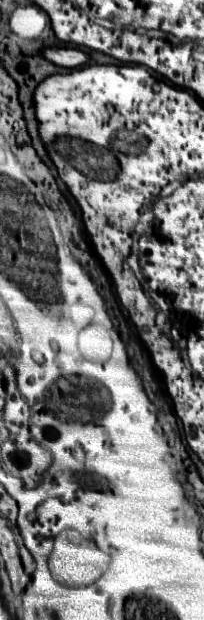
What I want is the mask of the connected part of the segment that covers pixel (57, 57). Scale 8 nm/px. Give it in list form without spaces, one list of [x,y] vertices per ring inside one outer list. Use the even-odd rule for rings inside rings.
[[[48,47],[44,49],[42,53],[48,61],[56,63],[56,65],[62,65],[62,67],[80,67],[84,63],[90,61],[90,55],[80,51],[80,49],[74,49],[74,47]]]

